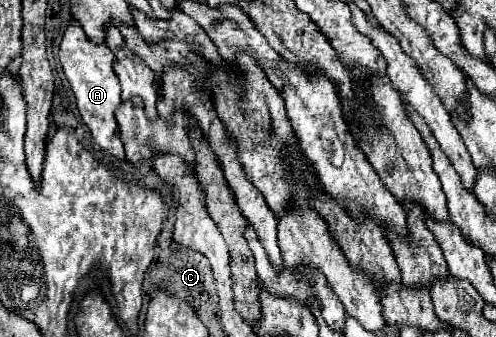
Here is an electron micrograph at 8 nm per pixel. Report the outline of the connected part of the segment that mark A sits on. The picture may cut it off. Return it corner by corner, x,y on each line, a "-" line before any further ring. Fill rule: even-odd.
71,21
65,35
63,35
61,47
59,47
59,59
63,65
63,73
67,75
71,89
75,93
79,113
81,113
85,125
89,127
95,143
101,149
109,151
113,157
125,159
125,149
123,149
123,143
119,137
117,121
115,121
115,111
123,101
121,101
119,79
117,79
117,73
113,69
115,57
111,55
109,47
95,45
95,43
87,41
87,35
83,33
81,25
77,21

